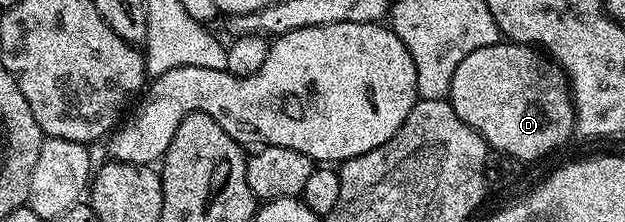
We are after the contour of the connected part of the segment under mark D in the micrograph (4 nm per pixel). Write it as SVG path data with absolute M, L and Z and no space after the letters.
M501 42L482 46L474 54L466 54L454 70L447 99L454 114L476 131L493 153L513 156L514 159L527 162L560 148L571 136L574 136L576 114L572 107L572 94L568 87L568 77L555 60L549 58L539 47L531 44Z

